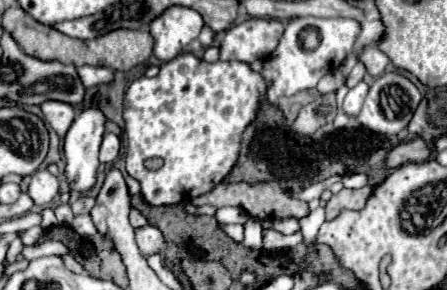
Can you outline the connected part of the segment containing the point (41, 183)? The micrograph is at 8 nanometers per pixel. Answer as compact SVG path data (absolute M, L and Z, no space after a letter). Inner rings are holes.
M46 168L34 172L34 176L30 178L30 188L28 188L28 194L30 198L34 200L34 204L50 204L54 200L54 196L58 194L58 188L60 188L60 182L54 174L50 174Z

